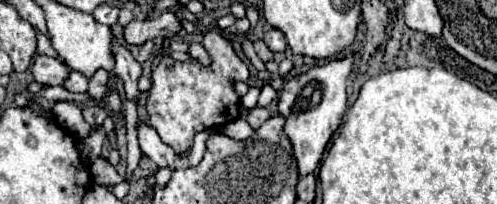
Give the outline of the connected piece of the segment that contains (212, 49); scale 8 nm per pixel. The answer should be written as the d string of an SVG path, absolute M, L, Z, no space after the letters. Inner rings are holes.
M207 29L203 33L203 47L211 57L211 65L203 65L199 59L175 61L163 57L153 71L151 89L147 95L147 115L149 125L159 133L161 141L175 149L175 153L185 153L193 145L193 137L203 129L219 129L229 121L239 117L241 97L237 95L233 83L249 81L249 69L235 53L231 41L217 29Z

